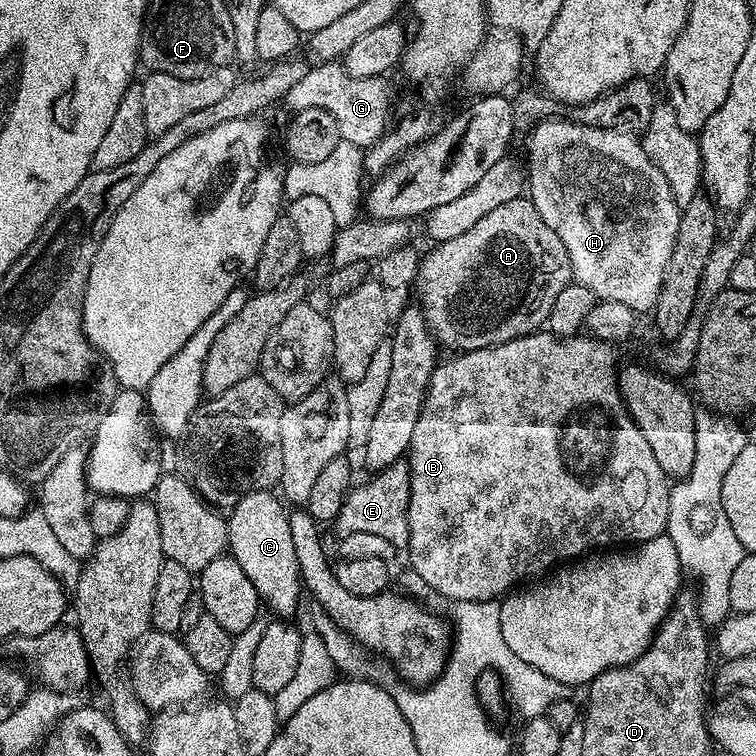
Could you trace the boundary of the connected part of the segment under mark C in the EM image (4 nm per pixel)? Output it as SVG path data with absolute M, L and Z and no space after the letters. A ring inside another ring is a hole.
M266 491L246 494L237 504L232 505L226 516L228 552L238 562L238 566L242 566L242 570L246 570L246 578L250 578L250 582L254 582L254 590L260 595L263 607L265 609L273 608L280 615L277 617L280 618L292 618L296 607L300 604L300 596L302 597L300 567L298 557L294 555L294 541L290 535L288 514L289 509L282 503L281 497L271 491Z

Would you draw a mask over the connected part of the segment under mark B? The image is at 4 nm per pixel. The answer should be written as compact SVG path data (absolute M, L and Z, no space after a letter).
M539 330L492 348L452 354L445 364L444 361L437 363L428 389L424 391L424 405L418 414L418 422L414 422L414 434L406 453L410 470L410 534L406 553L408 552L408 560L412 563L409 564L411 571L416 572L418 578L422 578L422 582L426 582L433 593L445 596L448 602L496 600L513 591L521 582L539 577L593 550L644 544L650 538L667 533L670 477L662 470L662 466L658 466L654 450L650 450L642 430L638 430L638 426L632 421L632 415L624 406L618 383L618 363L616 364L612 348L611 343L587 334L561 339L547 330Z

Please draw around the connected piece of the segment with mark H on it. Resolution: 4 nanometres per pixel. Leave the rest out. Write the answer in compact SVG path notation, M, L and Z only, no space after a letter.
M544 118L527 136L526 192L543 221L562 240L575 283L586 286L597 300L623 302L638 314L644 314L647 308L655 309L670 256L674 254L682 211L670 190L670 182L666 182L666 174L650 162L643 143L637 137L635 140L628 130Z

